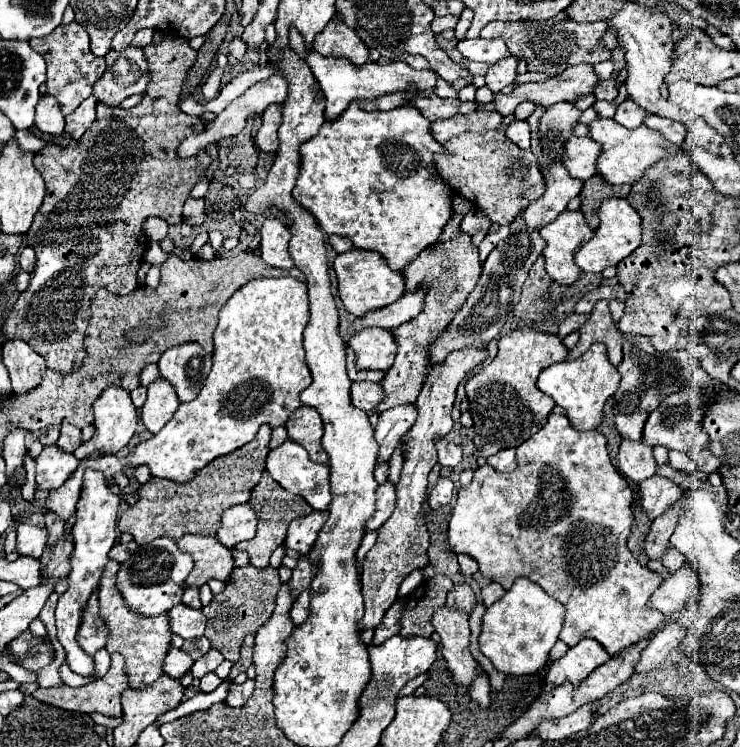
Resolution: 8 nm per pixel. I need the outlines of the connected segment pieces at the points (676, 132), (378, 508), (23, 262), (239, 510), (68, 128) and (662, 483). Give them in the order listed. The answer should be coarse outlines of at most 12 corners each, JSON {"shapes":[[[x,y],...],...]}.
{"shapes":[[[647,116],[647,128],[673,144],[681,144],[685,128],[681,122]],[[387,480],[377,488],[375,514],[365,532],[379,530],[395,508],[395,486]],[[25,246],[19,254],[19,268],[31,272],[37,262],[35,250]],[[251,504],[223,512],[219,542],[233,548],[255,536],[259,518]],[[89,96],[65,120],[65,132],[79,140],[95,120]],[[663,476],[639,484],[651,520],[681,498],[681,488]]]}

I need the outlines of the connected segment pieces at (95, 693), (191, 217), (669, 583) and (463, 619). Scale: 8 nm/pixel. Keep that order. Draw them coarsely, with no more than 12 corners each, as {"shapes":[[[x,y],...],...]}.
{"shapes":[[[111,654],[103,678],[85,686],[37,688],[37,700],[63,710],[121,716],[129,688],[125,660]],[[187,198],[183,222],[191,226],[205,224],[205,200]],[[691,562],[653,592],[649,606],[673,616],[699,576]],[[443,606],[431,622],[453,680],[469,688],[477,662],[469,618]]]}

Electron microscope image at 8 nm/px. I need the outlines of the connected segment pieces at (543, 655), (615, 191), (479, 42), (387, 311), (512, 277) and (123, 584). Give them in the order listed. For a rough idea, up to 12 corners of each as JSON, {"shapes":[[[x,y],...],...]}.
{"shapes":[[[521,578],[487,608],[479,648],[511,676],[543,668],[565,608]],[[601,174],[591,176],[581,196],[589,226],[599,226],[599,204],[625,198],[631,186],[613,186]],[[461,40],[457,50],[473,62],[507,58],[503,40]],[[427,286],[401,296],[395,304],[355,320],[369,326],[397,328],[419,316]],[[521,216],[485,260],[475,290],[429,348],[487,344],[521,296],[545,240]],[[171,538],[141,546],[117,584],[131,610],[181,602],[191,556]]]}

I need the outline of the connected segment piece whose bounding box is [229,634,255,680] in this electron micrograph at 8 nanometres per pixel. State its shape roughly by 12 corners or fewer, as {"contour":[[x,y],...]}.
{"contour":[[253,634],[241,646],[241,658],[233,664],[229,678],[253,664]]}

